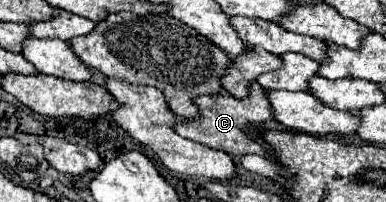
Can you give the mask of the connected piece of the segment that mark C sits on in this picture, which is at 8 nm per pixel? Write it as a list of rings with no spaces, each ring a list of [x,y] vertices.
[[[259,82],[251,84],[249,98],[237,100],[229,94],[225,94],[225,96],[203,96],[203,98],[197,98],[195,104],[201,110],[201,118],[183,120],[175,128],[183,138],[201,142],[201,144],[215,148],[215,150],[223,150],[223,152],[231,154],[233,158],[241,158],[245,154],[261,154],[261,156],[269,154],[263,140],[251,136],[251,126],[263,126],[263,124],[275,120],[275,112],[271,108],[271,102],[267,100],[267,90]]]

